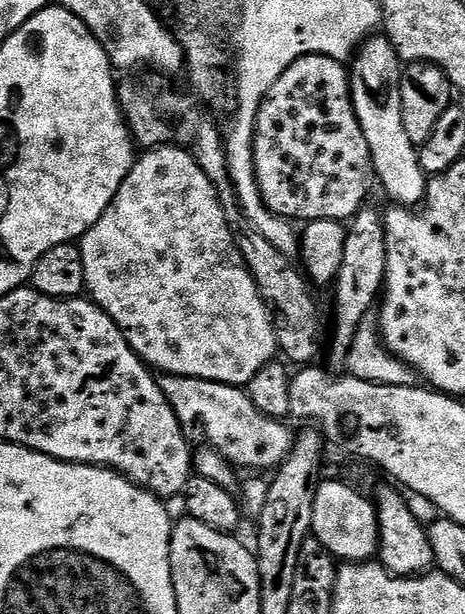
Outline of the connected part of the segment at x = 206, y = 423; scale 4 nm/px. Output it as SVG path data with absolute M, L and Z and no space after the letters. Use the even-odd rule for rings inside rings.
M171 375L161 376L159 382L162 395L166 395L166 403L174 407L174 415L178 415L182 428L192 431L197 425L208 440L205 442L233 466L254 469L250 471L272 471L292 450L293 430L288 430L283 420L262 415L241 386Z

